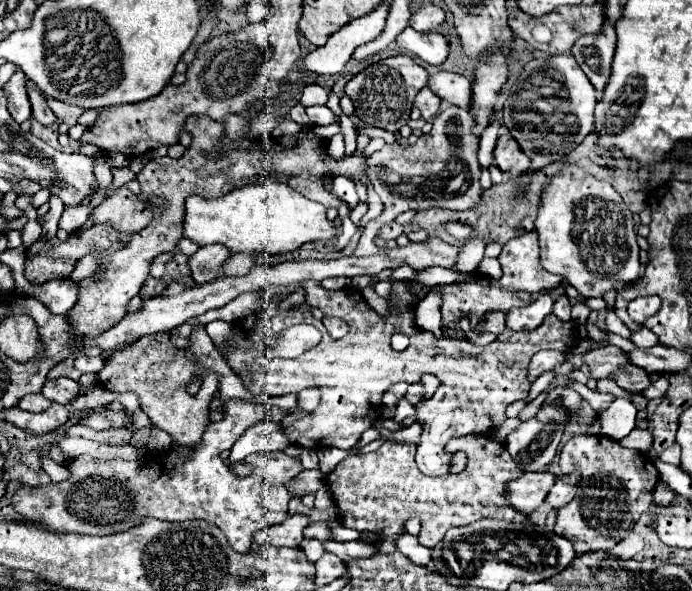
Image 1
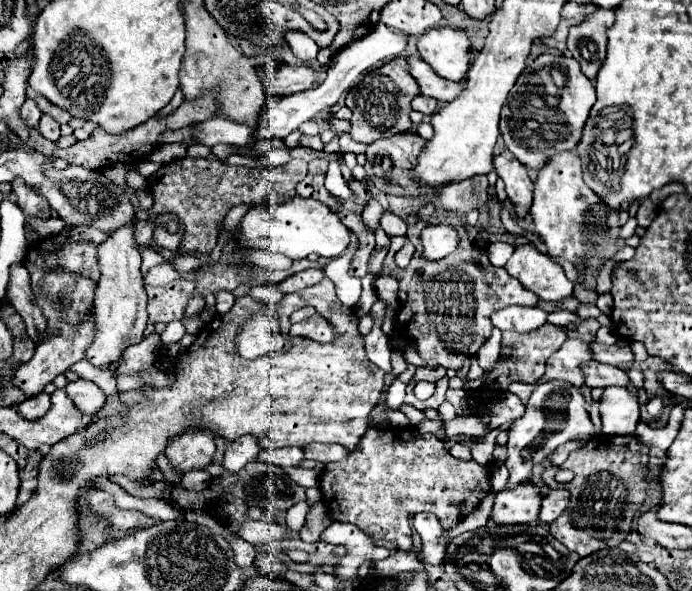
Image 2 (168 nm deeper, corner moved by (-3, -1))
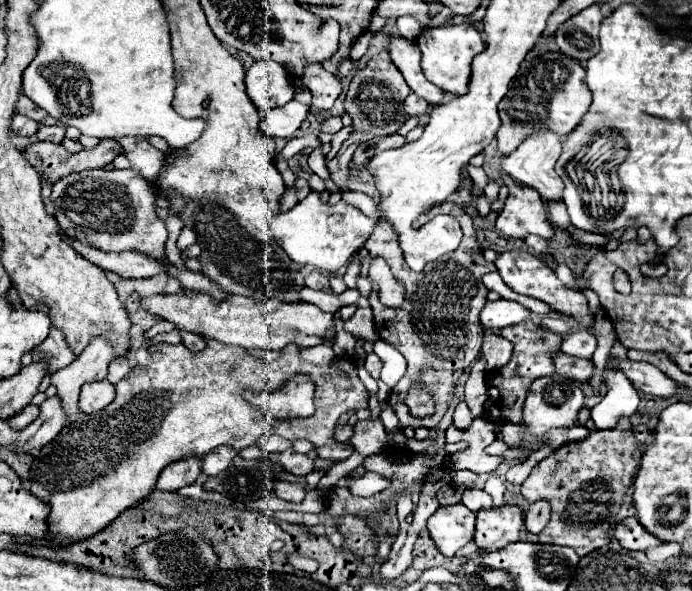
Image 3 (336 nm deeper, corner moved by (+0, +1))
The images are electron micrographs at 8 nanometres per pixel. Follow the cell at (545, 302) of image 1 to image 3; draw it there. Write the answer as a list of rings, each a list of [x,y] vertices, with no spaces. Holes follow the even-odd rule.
[[[496,300],[496,302],[486,302],[486,306],[480,312],[480,324],[486,330],[494,330],[494,328],[504,328],[504,326],[514,326],[530,316],[532,312],[520,306],[518,302]]]

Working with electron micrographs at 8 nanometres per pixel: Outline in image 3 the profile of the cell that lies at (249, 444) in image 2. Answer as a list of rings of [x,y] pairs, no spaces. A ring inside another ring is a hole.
[[[214,448],[212,452],[208,452],[204,458],[202,458],[202,472],[206,476],[216,476],[220,474],[222,470],[226,470],[230,464],[232,464],[232,458],[236,456],[238,452],[232,450],[232,448]]]

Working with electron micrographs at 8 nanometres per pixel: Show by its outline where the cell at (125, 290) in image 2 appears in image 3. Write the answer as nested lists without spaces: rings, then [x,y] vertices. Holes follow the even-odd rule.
[[[92,338],[86,350],[66,368],[52,374],[52,384],[58,388],[58,396],[62,400],[62,408],[66,416],[76,414],[80,388],[86,382],[104,380],[108,372],[108,364],[114,360],[112,346],[104,338]]]

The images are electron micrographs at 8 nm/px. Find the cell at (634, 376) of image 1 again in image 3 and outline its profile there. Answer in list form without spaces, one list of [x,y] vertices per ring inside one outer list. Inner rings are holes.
[[[554,352],[552,362],[556,366],[556,374],[576,380],[576,382],[588,382],[594,374],[594,362],[586,360],[586,358],[576,358],[576,356],[568,356],[564,352]]]

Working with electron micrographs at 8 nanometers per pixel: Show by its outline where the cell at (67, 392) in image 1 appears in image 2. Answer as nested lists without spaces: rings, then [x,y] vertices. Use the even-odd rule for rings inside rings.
[[[73,380],[73,382],[67,382],[65,386],[65,392],[67,396],[73,400],[73,404],[83,412],[83,414],[95,414],[103,408],[105,404],[105,394],[101,392],[101,388],[89,380]]]

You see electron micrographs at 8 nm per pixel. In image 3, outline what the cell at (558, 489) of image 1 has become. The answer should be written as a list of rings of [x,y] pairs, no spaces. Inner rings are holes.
[[[540,500],[540,502],[534,502],[530,504],[530,508],[524,512],[524,528],[530,532],[530,534],[540,534],[546,524],[550,520],[550,504]]]

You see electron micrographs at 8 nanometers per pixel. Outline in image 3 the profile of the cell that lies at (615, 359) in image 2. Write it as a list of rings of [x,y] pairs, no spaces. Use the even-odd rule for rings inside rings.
[[[576,330],[576,332],[568,332],[564,338],[562,338],[562,346],[560,350],[564,354],[570,354],[570,356],[578,356],[578,358],[590,358],[596,350],[596,338],[586,332],[586,330]]]

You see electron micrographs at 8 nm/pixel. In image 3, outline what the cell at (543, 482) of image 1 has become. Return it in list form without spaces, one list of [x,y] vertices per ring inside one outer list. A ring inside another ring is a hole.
[[[500,506],[480,510],[476,514],[474,544],[480,552],[502,550],[504,546],[522,540],[524,512],[518,506]]]

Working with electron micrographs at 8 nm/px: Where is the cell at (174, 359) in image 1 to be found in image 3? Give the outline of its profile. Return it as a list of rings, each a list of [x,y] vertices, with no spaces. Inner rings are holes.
[[[186,458],[166,466],[156,482],[156,490],[162,492],[178,492],[184,486],[190,486],[200,476],[200,458]]]

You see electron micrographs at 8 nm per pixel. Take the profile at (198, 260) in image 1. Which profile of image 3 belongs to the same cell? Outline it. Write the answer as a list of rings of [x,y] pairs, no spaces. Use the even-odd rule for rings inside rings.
[[[70,240],[70,242],[86,260],[90,260],[92,264],[96,264],[102,270],[116,272],[122,278],[152,278],[152,276],[164,272],[162,262],[142,256],[138,252],[120,252],[120,254],[102,252],[98,248],[86,248],[84,244],[80,246],[80,242],[76,242],[76,240]]]

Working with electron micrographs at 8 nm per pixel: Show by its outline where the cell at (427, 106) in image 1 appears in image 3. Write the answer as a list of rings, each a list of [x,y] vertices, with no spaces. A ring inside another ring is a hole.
[[[408,94],[408,98],[404,100],[404,110],[408,116],[422,116],[428,112],[428,102],[420,100],[416,94]]]

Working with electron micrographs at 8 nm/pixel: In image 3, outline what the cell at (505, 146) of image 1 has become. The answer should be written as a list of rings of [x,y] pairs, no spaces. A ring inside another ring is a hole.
[[[504,176],[504,182],[510,190],[510,196],[504,210],[496,218],[496,230],[504,238],[512,240],[524,240],[530,234],[552,240],[554,226],[548,220],[542,196],[532,188],[516,184],[510,176]]]

